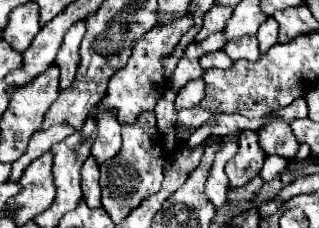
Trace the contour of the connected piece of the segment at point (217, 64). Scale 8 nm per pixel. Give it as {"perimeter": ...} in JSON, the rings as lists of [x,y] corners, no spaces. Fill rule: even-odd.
{"perimeter":[[[218,50],[218,52],[204,54],[204,56],[200,58],[200,66],[202,66],[204,70],[208,70],[208,68],[222,68],[222,70],[228,70],[228,68],[232,66],[232,60],[230,60],[222,50]]]}

